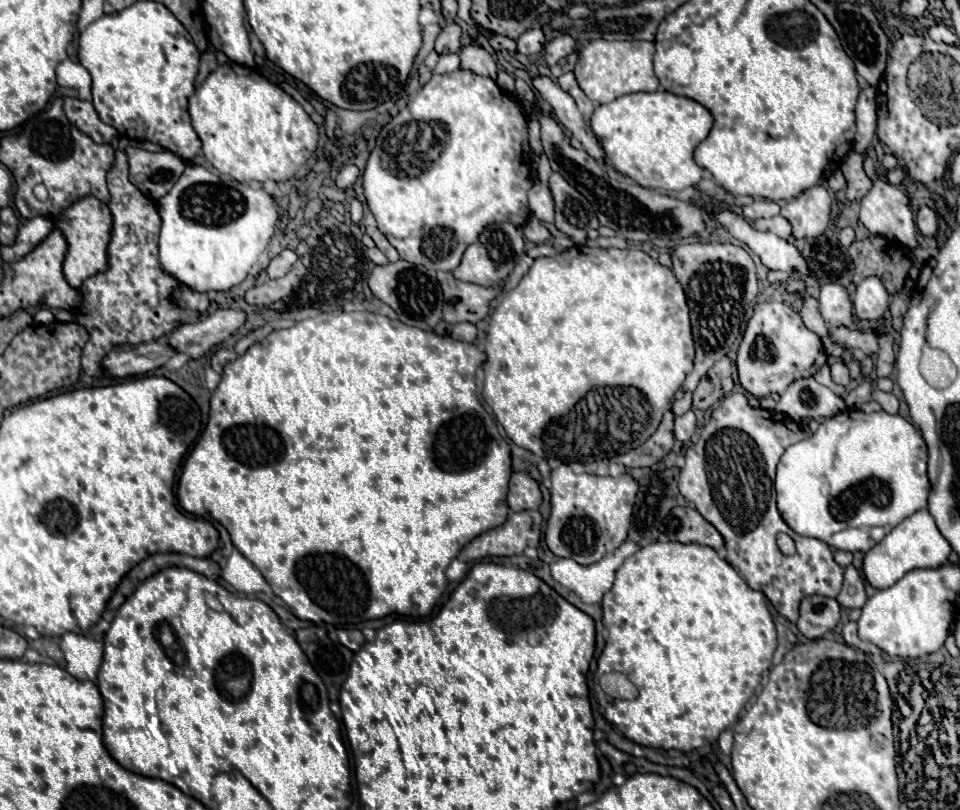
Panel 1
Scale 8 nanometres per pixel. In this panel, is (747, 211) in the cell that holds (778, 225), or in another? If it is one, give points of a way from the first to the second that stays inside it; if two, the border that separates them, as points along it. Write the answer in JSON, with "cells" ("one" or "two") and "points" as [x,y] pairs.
{"cells":"two","points":[[752,224],[756,220],[762,218],[768,219],[772,218],[772,216],[779,215]]}

